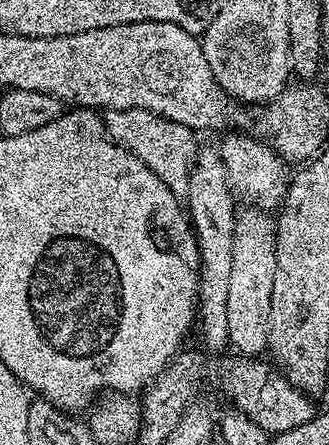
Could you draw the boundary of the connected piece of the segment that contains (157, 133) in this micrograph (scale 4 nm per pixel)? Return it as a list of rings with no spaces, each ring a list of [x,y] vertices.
[[[142,109],[107,111],[104,123],[110,139],[122,144],[129,152],[136,154],[136,158],[143,160],[170,187],[171,192],[181,194],[189,189],[190,173],[200,152],[200,147],[194,141],[194,130],[162,117],[160,113]]]

